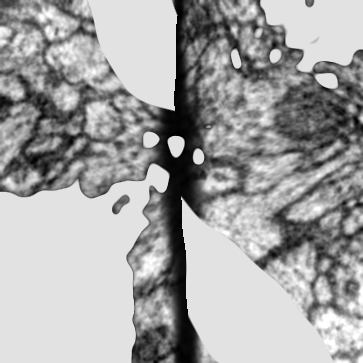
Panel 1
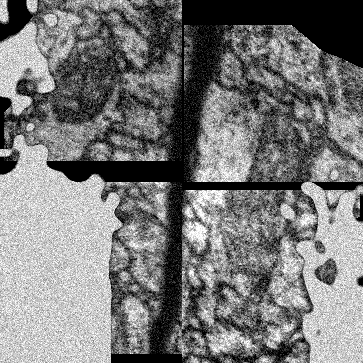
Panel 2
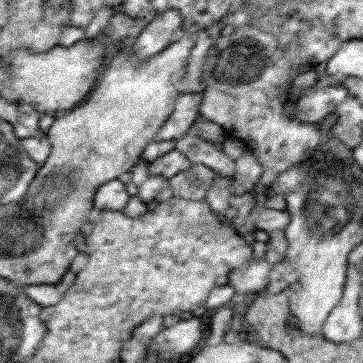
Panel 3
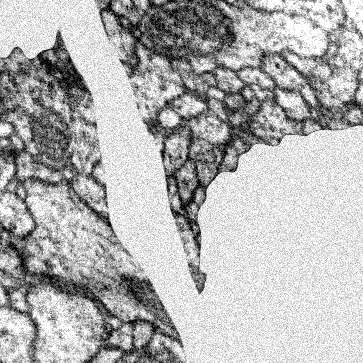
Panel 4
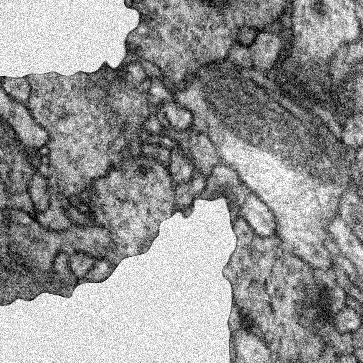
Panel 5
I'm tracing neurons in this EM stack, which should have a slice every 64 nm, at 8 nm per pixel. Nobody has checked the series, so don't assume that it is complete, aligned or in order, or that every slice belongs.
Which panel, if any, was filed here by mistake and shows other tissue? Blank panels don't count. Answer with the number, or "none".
none

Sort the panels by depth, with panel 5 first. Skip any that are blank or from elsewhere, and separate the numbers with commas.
5, 2, 4, 3, 1

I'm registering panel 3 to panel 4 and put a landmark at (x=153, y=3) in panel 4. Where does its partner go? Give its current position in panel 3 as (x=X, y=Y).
(x=355, y=149)

